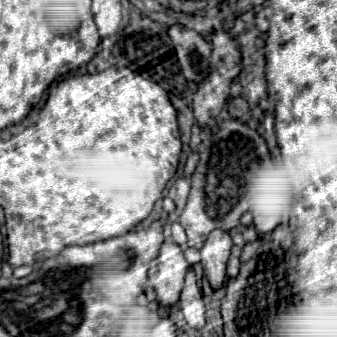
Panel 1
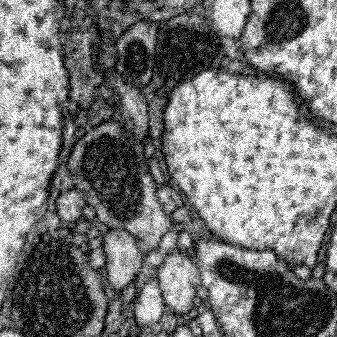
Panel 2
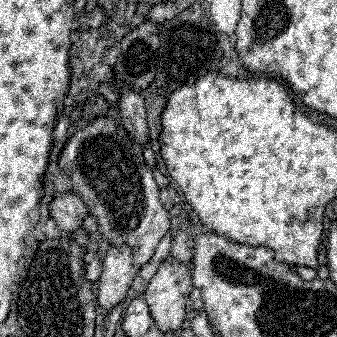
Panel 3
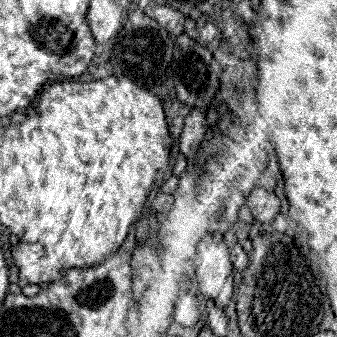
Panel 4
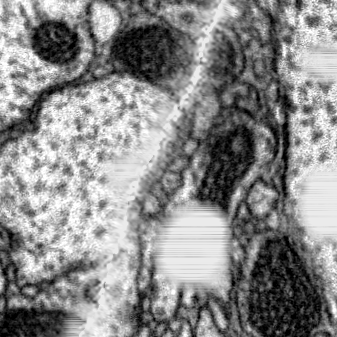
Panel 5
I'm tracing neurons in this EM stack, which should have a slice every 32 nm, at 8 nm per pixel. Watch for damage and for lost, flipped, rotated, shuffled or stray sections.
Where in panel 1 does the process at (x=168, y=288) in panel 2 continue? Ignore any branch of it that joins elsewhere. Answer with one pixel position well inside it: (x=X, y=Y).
(x=168, y=273)

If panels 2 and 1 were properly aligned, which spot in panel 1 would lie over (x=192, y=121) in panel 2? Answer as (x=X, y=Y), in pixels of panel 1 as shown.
(x=148, y=118)

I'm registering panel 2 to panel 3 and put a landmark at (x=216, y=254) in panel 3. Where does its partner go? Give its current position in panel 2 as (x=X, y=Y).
(x=223, y=260)

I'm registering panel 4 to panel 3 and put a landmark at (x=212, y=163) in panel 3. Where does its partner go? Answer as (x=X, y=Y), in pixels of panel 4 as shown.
(x=118, y=164)

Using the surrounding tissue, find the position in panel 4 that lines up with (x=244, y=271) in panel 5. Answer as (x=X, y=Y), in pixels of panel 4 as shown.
(x=247, y=278)

